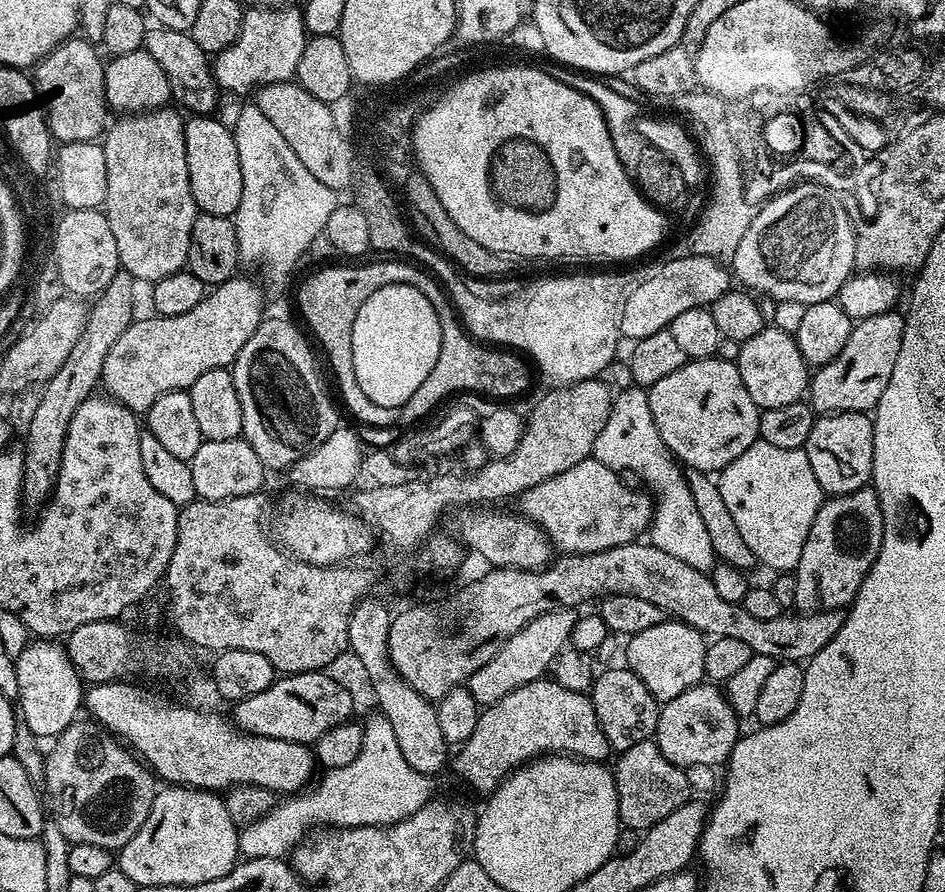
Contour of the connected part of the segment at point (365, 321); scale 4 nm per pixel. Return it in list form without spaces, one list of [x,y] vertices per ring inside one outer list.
[[[384,284],[374,290],[366,302],[362,302],[352,327],[354,375],[370,402],[393,410],[403,409],[404,404],[410,402],[414,390],[426,382],[430,370],[434,370],[434,362],[438,362],[438,350],[446,344],[444,332],[440,329],[440,316],[436,312],[439,312],[437,305],[432,304],[422,290],[414,290],[412,284]]]

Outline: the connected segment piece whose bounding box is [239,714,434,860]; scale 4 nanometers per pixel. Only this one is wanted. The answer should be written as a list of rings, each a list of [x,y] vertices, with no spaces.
[[[382,714],[375,715],[363,721],[362,751],[350,766],[328,772],[325,784],[317,783],[299,794],[289,795],[285,804],[277,803],[270,812],[239,829],[241,857],[249,860],[287,857],[306,834],[321,826],[382,828],[397,824],[433,799],[433,781],[406,762],[390,722]]]

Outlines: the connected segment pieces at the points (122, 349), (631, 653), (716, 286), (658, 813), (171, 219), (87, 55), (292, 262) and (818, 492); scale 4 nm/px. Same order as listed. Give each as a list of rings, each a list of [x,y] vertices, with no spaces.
[[[237,274],[215,285],[202,303],[186,314],[151,314],[145,320],[133,319],[126,334],[122,334],[110,354],[106,354],[100,375],[103,391],[131,412],[144,414],[162,394],[185,391],[198,382],[198,377],[206,374],[206,370],[231,369],[242,346],[246,346],[250,334],[258,330],[266,316],[265,293],[257,284]]]
[[[665,618],[658,626],[650,626],[650,630],[642,630],[642,634],[627,637],[626,644],[628,644],[628,649],[624,652],[625,658],[628,659],[625,660],[626,667],[634,674],[638,674],[638,678],[642,678],[646,690],[650,690],[650,694],[654,694],[656,700],[663,702],[678,698],[678,694],[690,690],[705,679],[704,663],[708,649],[706,637],[703,632],[684,624],[681,620]]]
[[[687,255],[680,256],[677,260],[666,261],[657,272],[649,271],[638,290],[634,290],[630,298],[626,298],[620,327],[620,335],[625,341],[635,342],[642,338],[650,338],[650,334],[665,331],[668,324],[674,322],[674,318],[678,318],[678,314],[695,308],[708,308],[733,287],[733,273],[719,259]]]
[[[655,739],[638,742],[630,750],[619,753],[617,764],[614,764],[616,789],[618,790],[618,810],[623,827],[646,830],[666,814],[674,814],[690,798],[690,789],[686,782],[684,769],[670,762],[666,754],[656,744]]]
[[[165,106],[121,115],[117,119],[120,121],[107,129],[102,140],[106,154],[106,198],[102,211],[118,242],[121,269],[140,282],[161,280],[181,271],[187,265],[190,230],[198,214],[194,194],[190,190],[190,170],[186,170],[184,120],[179,111],[171,112],[170,109],[171,107]]]
[[[69,38],[50,50],[50,54],[43,56],[40,63],[35,65],[35,89],[42,97],[42,107],[53,141],[60,144],[96,142],[105,135],[110,117],[104,97],[105,61],[100,60],[96,51],[97,45],[89,44],[83,38]]]
[[[255,103],[248,105],[236,116],[236,124],[231,125],[232,137],[238,146],[238,162],[242,162],[242,202],[238,202],[238,210],[234,217],[240,259],[245,265],[261,264],[264,267],[263,283],[268,283],[267,291],[280,292],[288,284],[288,271],[296,268],[298,258],[314,238],[324,235],[324,227],[334,214],[338,203],[337,193],[322,182],[318,182],[310,171],[302,166],[302,161],[294,154],[289,143],[279,134],[277,127],[266,115],[256,108]]]
[[[755,440],[717,475],[716,481],[740,535],[757,561],[773,568],[773,573],[791,573],[802,558],[802,546],[806,546],[814,516],[826,499],[803,448],[782,450],[765,440]]]

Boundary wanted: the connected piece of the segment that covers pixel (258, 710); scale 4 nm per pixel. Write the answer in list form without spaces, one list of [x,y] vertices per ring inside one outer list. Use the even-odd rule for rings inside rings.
[[[327,671],[294,672],[281,675],[271,686],[244,700],[235,701],[234,724],[251,736],[269,736],[286,742],[315,745],[326,730],[353,719],[352,696]]]

